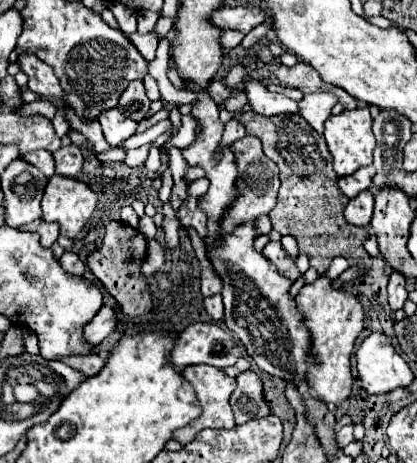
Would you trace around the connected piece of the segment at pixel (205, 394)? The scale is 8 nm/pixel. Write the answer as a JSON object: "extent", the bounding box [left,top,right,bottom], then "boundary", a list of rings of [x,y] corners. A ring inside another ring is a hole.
{"extent":[172,365,236,445],"boundary":[[[190,365],[182,371],[182,377],[194,387],[196,391],[196,397],[200,401],[200,407],[202,407],[202,415],[196,417],[194,421],[190,421],[188,425],[184,425],[182,429],[176,429],[172,433],[172,439],[178,441],[180,445],[186,445],[190,443],[198,431],[210,427],[210,429],[232,429],[236,423],[234,423],[234,417],[232,417],[232,409],[230,409],[230,393],[234,391],[234,379],[224,375],[220,369],[216,367],[210,367],[210,365]]]}

